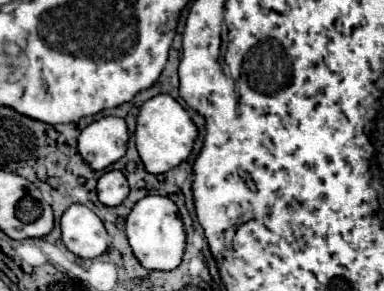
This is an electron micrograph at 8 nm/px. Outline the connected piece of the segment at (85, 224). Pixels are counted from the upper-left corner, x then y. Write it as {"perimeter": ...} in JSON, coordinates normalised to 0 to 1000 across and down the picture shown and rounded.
{"perimeter":[[[188,701],[156,749],[167,845],[208,887],[250,887],[281,852],[266,756],[219,701]]]}

